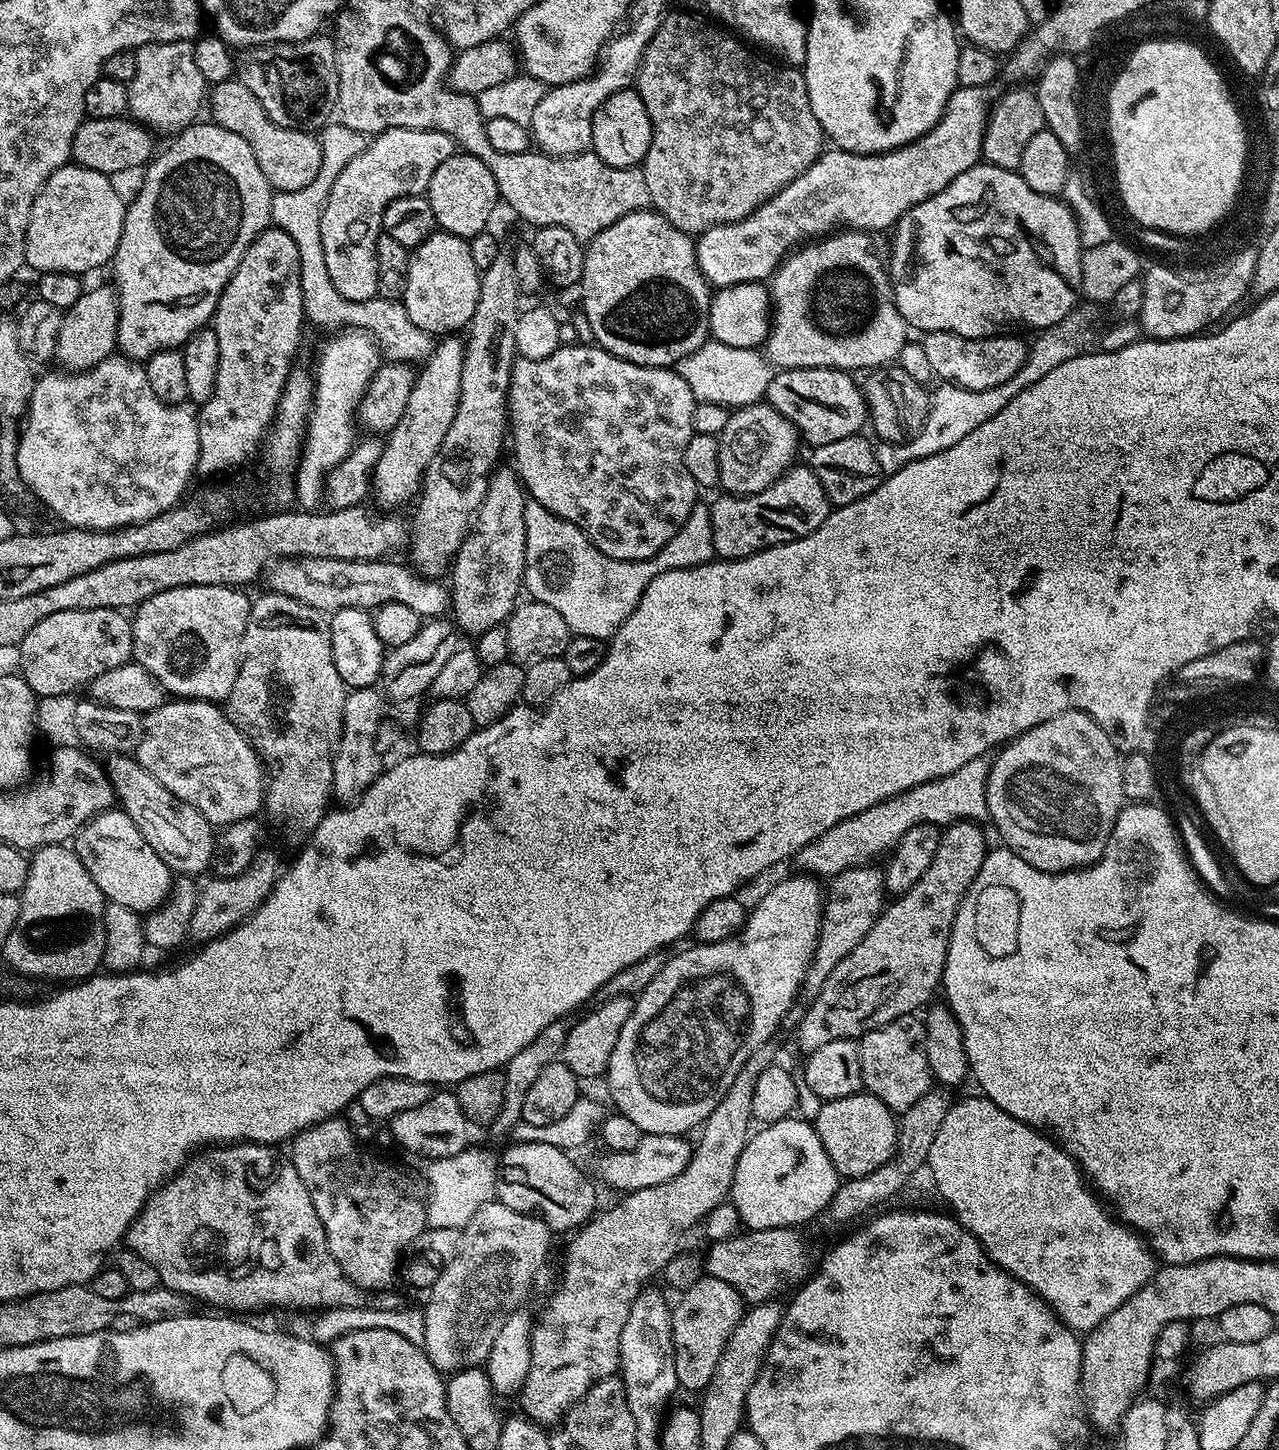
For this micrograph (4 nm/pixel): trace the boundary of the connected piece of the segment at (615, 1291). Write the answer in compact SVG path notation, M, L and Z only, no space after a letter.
M771 1043L762 1045L734 1074L734 1082L730 1082L726 1094L710 1110L708 1117L702 1121L699 1129L700 1141L695 1141L692 1157L682 1170L670 1182L658 1182L658 1186L646 1186L646 1190L634 1190L619 1197L613 1208L597 1211L587 1224L578 1228L568 1244L568 1253L564 1256L564 1273L558 1276L552 1297L548 1305L535 1317L530 1338L530 1374L526 1374L524 1388L518 1394L518 1401L523 1415L536 1421L541 1426L555 1425L563 1420L565 1412L581 1400L602 1378L613 1375L620 1366L620 1339L622 1326L626 1326L626 1318L630 1314L630 1306L634 1298L649 1283L652 1275L663 1273L666 1262L676 1259L681 1251L680 1239L687 1228L701 1223L704 1217L714 1210L714 1206L725 1203L729 1199L734 1170L738 1166L738 1158L746 1146L750 1129L754 1121L754 1086L762 1070L766 1070L777 1059Z

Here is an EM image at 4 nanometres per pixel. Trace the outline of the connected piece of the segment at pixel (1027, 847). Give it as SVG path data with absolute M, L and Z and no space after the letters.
M1066 710L1038 726L1026 730L1016 739L1009 740L995 753L992 769L988 775L986 800L988 802L988 820L996 823L996 828L1000 831L1001 838L1004 839L1001 841L1013 852L1017 852L1027 864L1034 866L1039 872L1071 872L1073 868L1086 868L1090 864L1095 864L1100 859L1102 850L1106 850L1106 842L1114 830L1114 822L1118 818L1120 809L1126 803L1122 790L1122 753L1116 749L1114 742L1110 742L1106 730L1102 730L1102 726L1098 726L1098 722L1091 720L1085 712Z

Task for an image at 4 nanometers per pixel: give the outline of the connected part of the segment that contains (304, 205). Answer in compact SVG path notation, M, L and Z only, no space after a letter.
M329 122L324 125L318 136L322 150L322 166L318 166L318 174L310 186L302 186L302 190L293 192L276 192L272 198L272 224L282 229L290 238L294 238L294 246L298 246L298 262L302 274L302 294L304 295L304 314L309 325L325 324L328 330L345 328L361 328L368 332L380 345L381 353L392 362L423 362L434 351L434 340L414 322L410 322L408 311L398 300L363 300L354 302L350 298L342 298L338 290L334 290L329 261L324 255L324 239L322 238L322 210L326 198L330 194L330 186L334 186L334 178L342 174L349 162L354 162L358 154L368 146L369 137L358 130L350 130L342 122Z

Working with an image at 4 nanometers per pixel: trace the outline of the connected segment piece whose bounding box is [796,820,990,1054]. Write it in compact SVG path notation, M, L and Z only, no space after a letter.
M971 820L947 825L941 831L933 862L917 884L897 895L870 926L870 934L830 970L826 986L805 1007L808 1009L800 1020L796 1040L801 1053L818 1050L826 1042L856 1040L899 1016L913 1015L929 1003L927 1000L935 992L937 995L944 978L952 923L990 851L990 843L980 828L983 827Z

